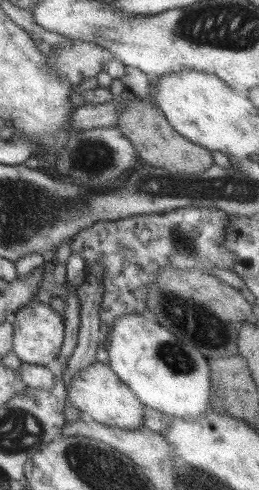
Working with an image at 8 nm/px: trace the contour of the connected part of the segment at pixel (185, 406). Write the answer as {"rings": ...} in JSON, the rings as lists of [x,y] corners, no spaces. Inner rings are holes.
{"rings":[[[127,313],[113,322],[105,341],[109,367],[144,407],[191,421],[208,411],[213,383],[207,358],[150,318]]]}

